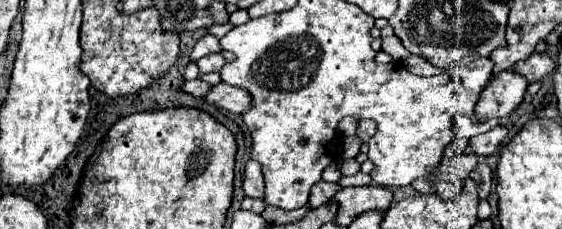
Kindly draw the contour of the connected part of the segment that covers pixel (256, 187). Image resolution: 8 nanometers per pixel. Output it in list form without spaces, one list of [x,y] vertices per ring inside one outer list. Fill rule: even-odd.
[[[248,160],[244,172],[244,192],[250,198],[264,198],[264,176],[262,164],[256,160]]]

